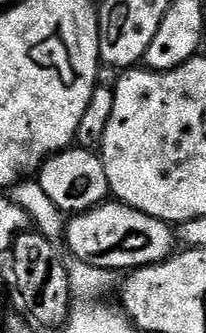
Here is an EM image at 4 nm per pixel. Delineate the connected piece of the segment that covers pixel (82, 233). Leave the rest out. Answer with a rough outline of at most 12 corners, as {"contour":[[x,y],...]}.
{"contour":[[113,199],[68,218],[91,267],[132,271],[175,252],[175,229]]}

